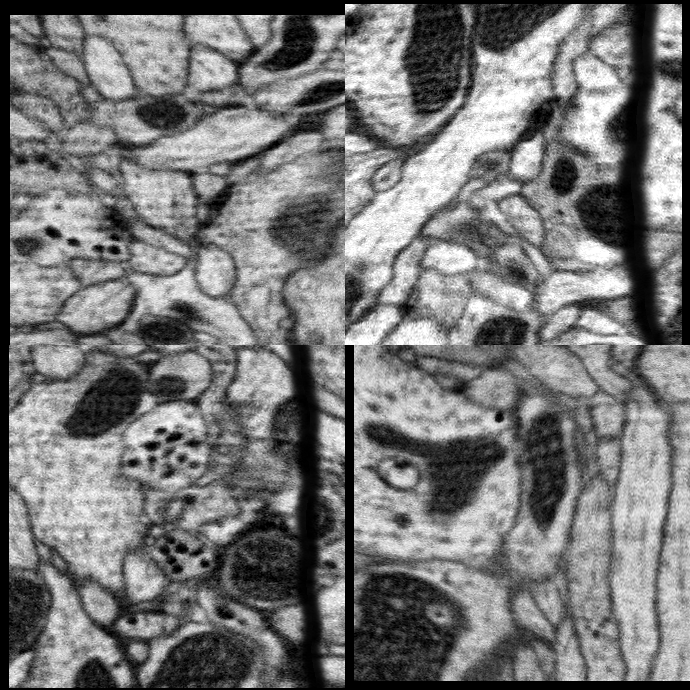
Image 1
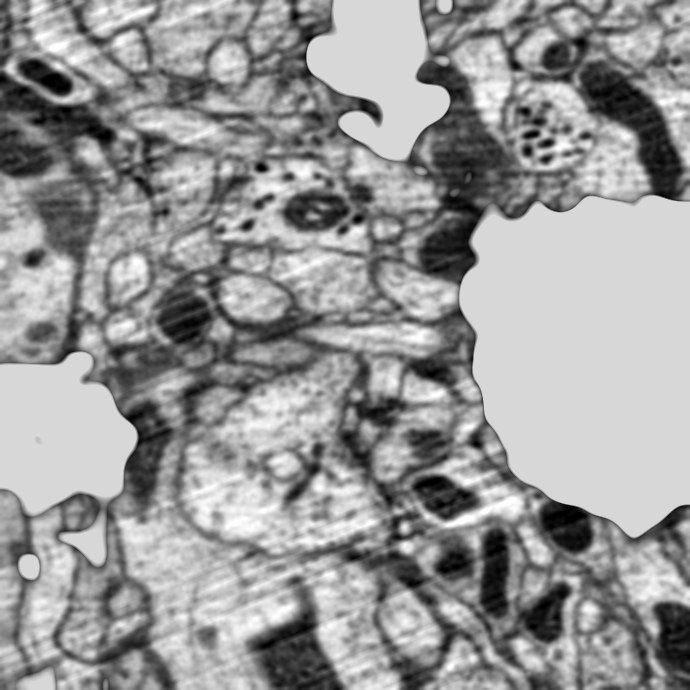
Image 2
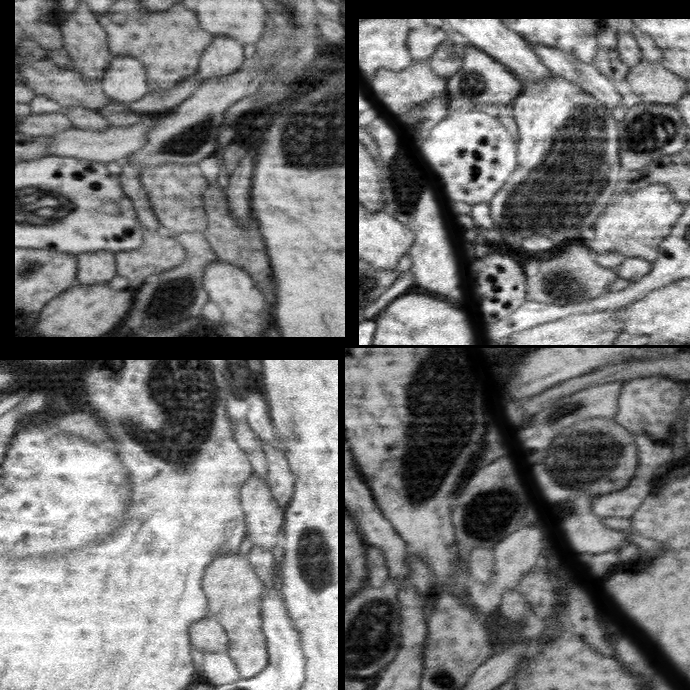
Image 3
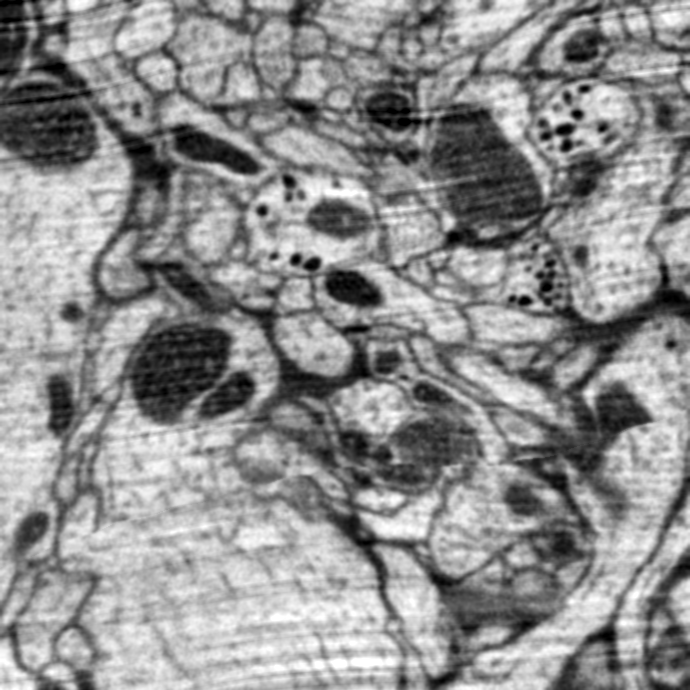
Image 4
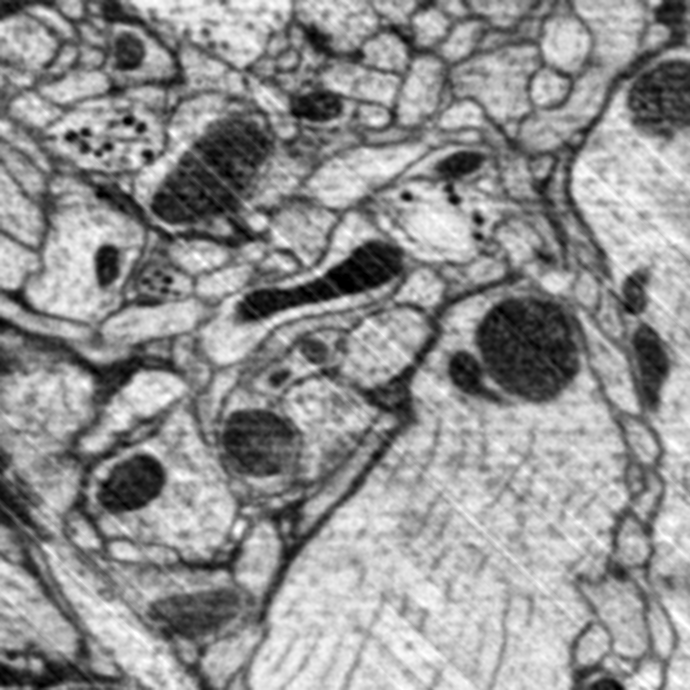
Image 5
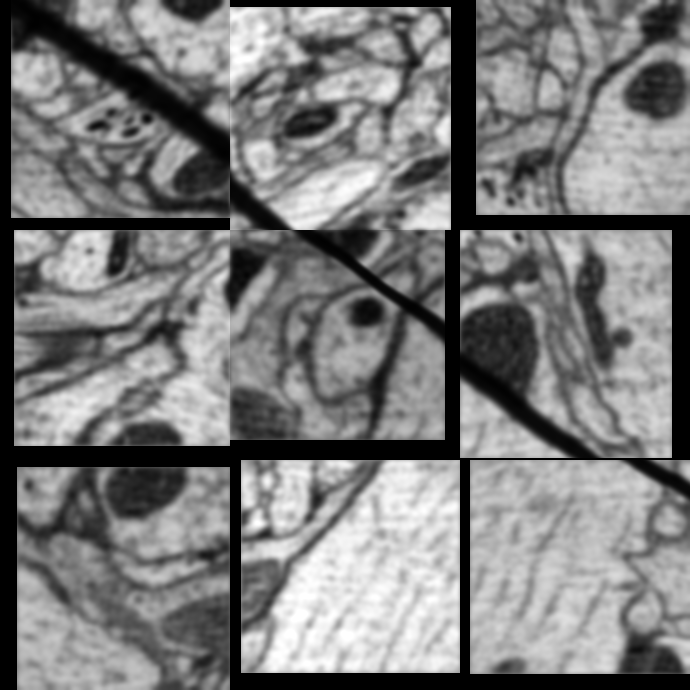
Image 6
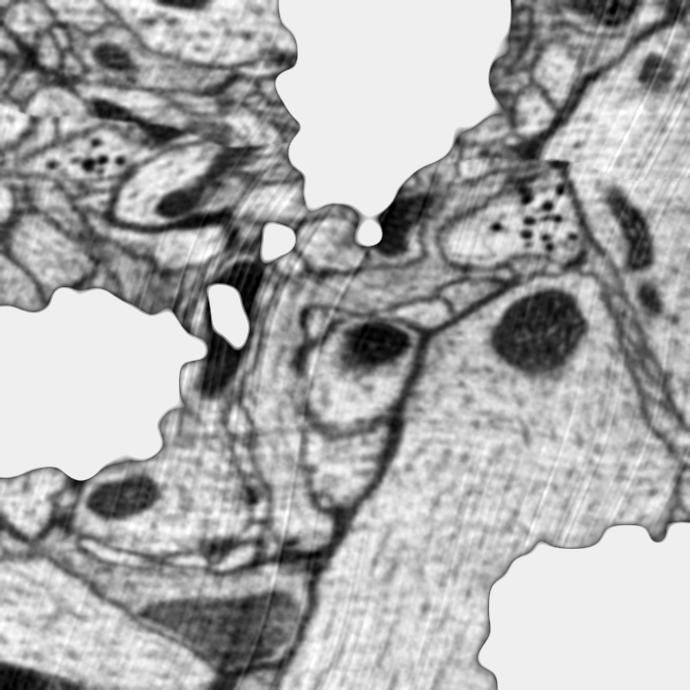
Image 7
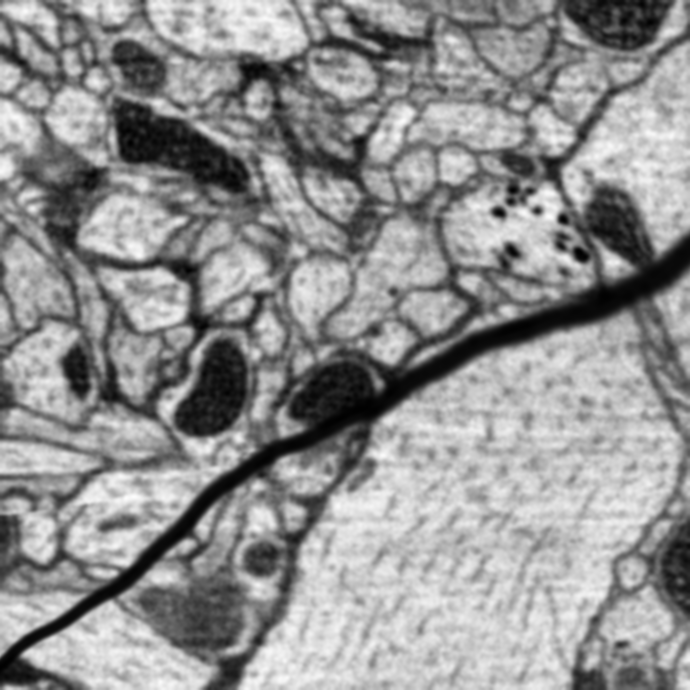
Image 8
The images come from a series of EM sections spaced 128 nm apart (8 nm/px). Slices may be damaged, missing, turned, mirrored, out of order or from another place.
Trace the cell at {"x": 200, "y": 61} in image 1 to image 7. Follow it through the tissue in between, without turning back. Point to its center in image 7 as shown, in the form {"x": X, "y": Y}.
{"x": 533, "y": 118}

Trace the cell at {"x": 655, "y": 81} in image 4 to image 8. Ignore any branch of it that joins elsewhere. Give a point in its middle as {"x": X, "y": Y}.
{"x": 74, "y": 118}

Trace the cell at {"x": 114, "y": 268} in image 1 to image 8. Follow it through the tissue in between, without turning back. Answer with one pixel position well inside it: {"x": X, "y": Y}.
{"x": 389, "y": 345}

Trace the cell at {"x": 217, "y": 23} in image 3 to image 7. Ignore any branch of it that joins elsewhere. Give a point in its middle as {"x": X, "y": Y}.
{"x": 554, "y": 70}

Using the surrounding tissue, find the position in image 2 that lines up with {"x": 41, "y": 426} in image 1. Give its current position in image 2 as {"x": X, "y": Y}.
{"x": 660, "y": 100}

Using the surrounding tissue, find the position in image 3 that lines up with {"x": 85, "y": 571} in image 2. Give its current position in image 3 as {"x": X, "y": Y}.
{"x": 241, "y": 591}

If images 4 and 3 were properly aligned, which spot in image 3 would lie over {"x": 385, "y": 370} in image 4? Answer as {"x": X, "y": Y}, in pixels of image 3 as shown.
{"x": 645, "y": 372}

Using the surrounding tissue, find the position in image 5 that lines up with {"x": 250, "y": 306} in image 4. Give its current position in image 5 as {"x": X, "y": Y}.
{"x": 477, "y": 294}

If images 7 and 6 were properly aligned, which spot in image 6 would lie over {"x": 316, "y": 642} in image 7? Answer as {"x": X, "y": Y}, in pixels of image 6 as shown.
{"x": 283, "y": 617}

